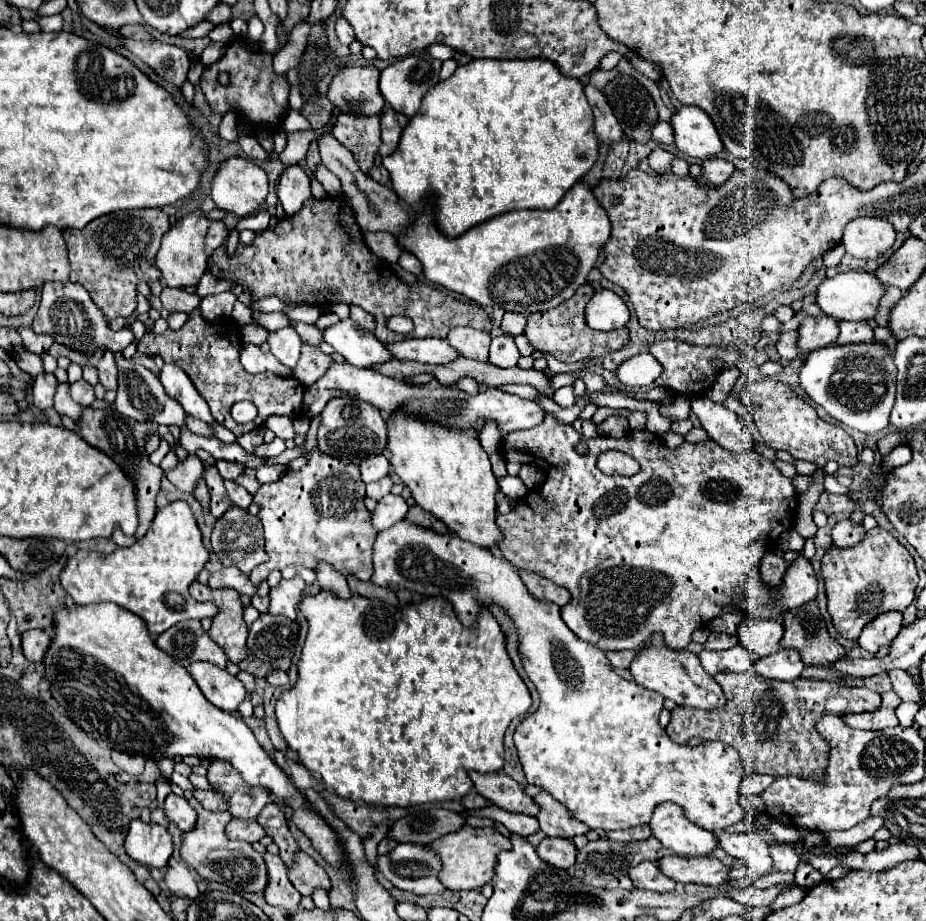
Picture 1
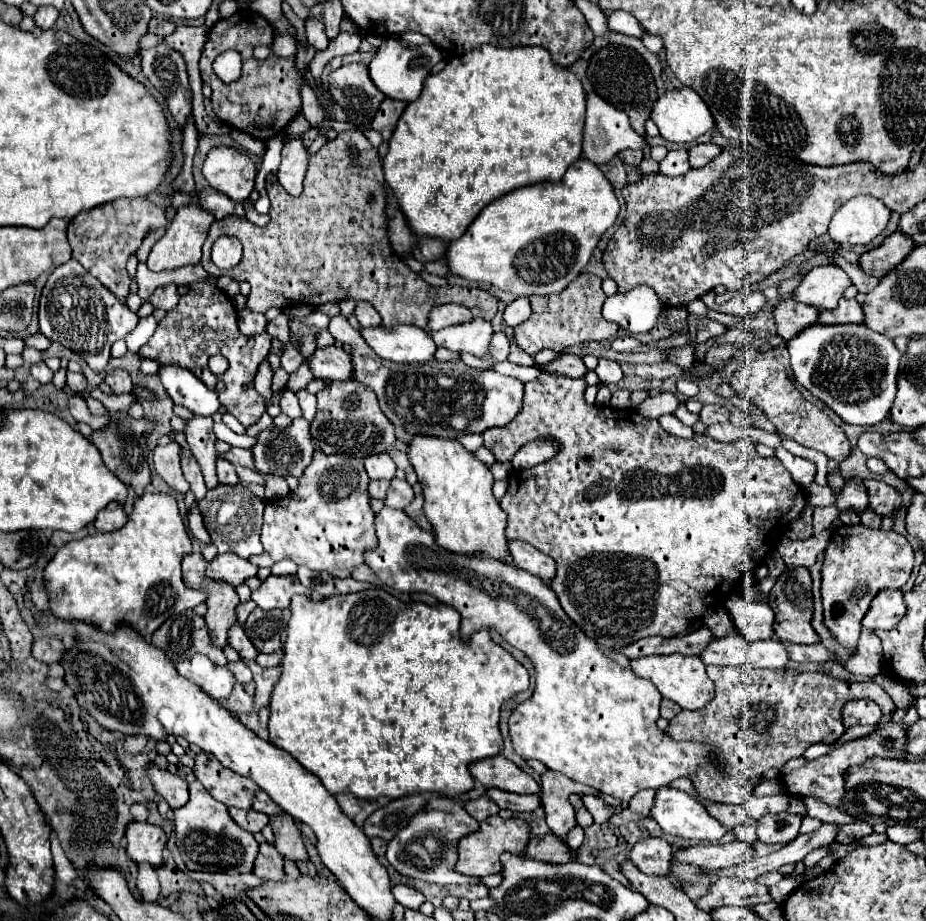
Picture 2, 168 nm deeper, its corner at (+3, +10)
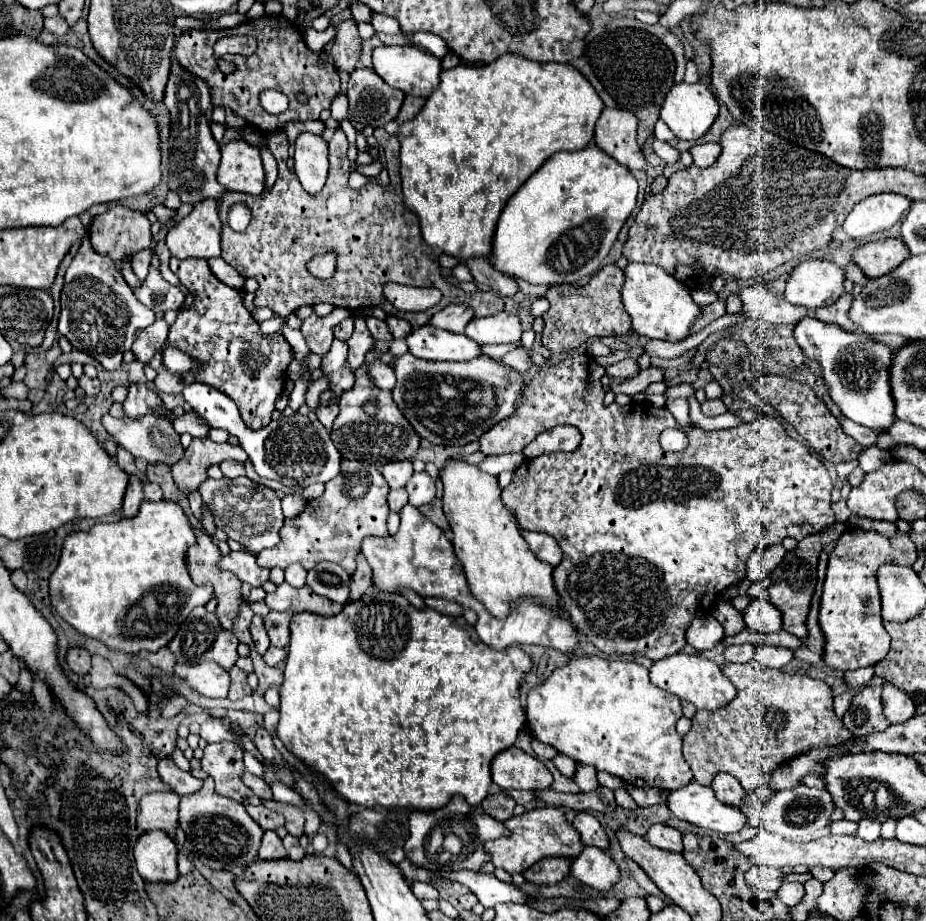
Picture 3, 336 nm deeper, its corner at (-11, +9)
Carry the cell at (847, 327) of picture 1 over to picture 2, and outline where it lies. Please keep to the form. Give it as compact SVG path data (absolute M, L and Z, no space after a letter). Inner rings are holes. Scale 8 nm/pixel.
M841 299L835 309L821 309L817 321L823 325L861 323L861 305L855 299Z

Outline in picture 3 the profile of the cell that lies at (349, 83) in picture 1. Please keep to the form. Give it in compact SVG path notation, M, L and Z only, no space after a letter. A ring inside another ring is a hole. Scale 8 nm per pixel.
M357 68L349 76L347 98L353 116L351 124L361 130L367 124L379 128L393 120L403 104L405 94L401 90L389 88L373 68ZM359 114L365 116L365 122L359 122Z

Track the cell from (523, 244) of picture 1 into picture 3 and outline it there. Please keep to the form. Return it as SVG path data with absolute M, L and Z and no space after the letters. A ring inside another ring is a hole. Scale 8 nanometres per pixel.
M587 146L585 150L577 150L577 152L557 152L553 154L507 202L507 206L503 208L499 222L497 222L497 236L493 234L493 244L491 244L491 254L489 254L489 262L491 266L495 266L501 274L509 274L515 280L525 280L529 284L545 284L545 286L553 286L553 284L579 284L581 280L585 280L587 276L593 276L599 272L603 258L609 254L613 242L617 240L617 234L621 230L621 226L625 224L625 220L629 218L629 214L633 212L637 204L637 180L633 178L633 174L629 172L629 168L621 166L619 162L615 162L613 158L609 158L603 150L599 150L597 146Z

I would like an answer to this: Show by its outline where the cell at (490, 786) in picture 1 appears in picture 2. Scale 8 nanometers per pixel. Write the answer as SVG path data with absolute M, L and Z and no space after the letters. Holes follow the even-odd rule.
M503 755L481 759L469 765L471 775L485 787L497 787L509 793L539 793L539 785L531 775L521 771L513 761Z

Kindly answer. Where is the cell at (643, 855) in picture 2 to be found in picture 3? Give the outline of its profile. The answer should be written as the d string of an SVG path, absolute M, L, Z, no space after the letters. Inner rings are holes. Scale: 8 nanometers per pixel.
M665 824L651 826L649 832L647 832L647 842L651 842L651 846L659 846L661 850L671 850L673 854L683 852L681 832L671 828L671 826L665 826Z

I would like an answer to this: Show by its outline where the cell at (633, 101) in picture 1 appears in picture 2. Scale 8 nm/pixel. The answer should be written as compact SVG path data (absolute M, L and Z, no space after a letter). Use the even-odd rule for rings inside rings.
M609 31L607 35L619 35L619 37L615 37L619 41L599 43L599 39L603 39L603 37L597 37L589 45L589 47L597 47L597 49L593 53L583 53L583 59L587 61L587 77L593 85L593 91L601 99L611 103L613 107L625 111L631 119L633 129L639 135L645 137L645 121L649 119L653 103L657 101L657 87L655 87L655 81L653 81L653 73L651 73L649 65L641 59L641 53L647 47L643 45L643 41L639 37L621 35L621 33L615 33L615 31Z

